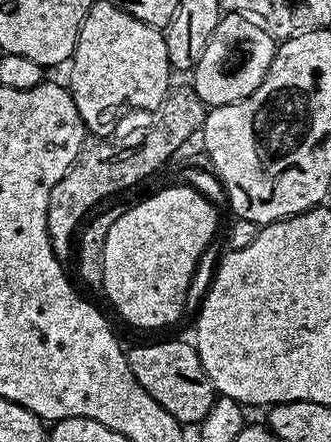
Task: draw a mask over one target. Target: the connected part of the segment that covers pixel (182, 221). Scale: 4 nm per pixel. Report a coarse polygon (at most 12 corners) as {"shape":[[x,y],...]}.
{"shape":[[189,186],[126,209],[101,286],[133,326],[181,318],[217,210]]}

